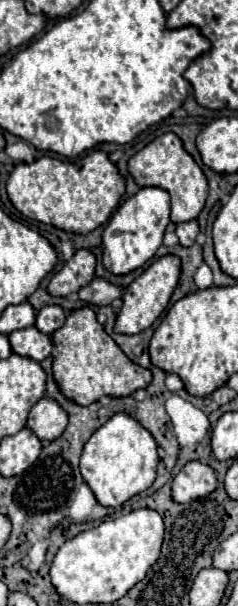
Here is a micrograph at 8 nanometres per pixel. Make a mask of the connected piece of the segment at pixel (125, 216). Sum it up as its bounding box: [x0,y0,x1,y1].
[103,186,171,274]

